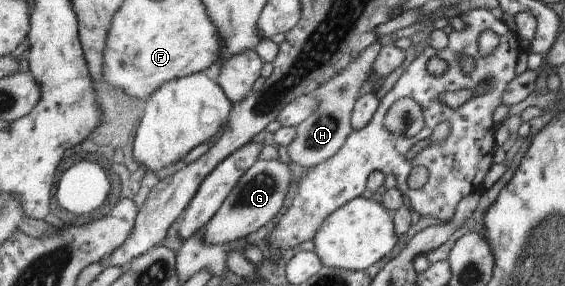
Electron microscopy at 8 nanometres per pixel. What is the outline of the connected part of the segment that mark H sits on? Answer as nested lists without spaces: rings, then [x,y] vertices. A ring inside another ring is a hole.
[[[376,41],[350,67],[338,73],[334,79],[328,81],[314,92],[321,100],[321,103],[318,110],[308,120],[296,127],[297,139],[286,148],[292,161],[304,166],[304,168],[314,168],[338,154],[338,151],[344,146],[345,140],[353,131],[351,118],[358,100],[358,94],[360,94],[360,88],[368,80],[373,64],[380,56],[382,49],[382,44]]]

